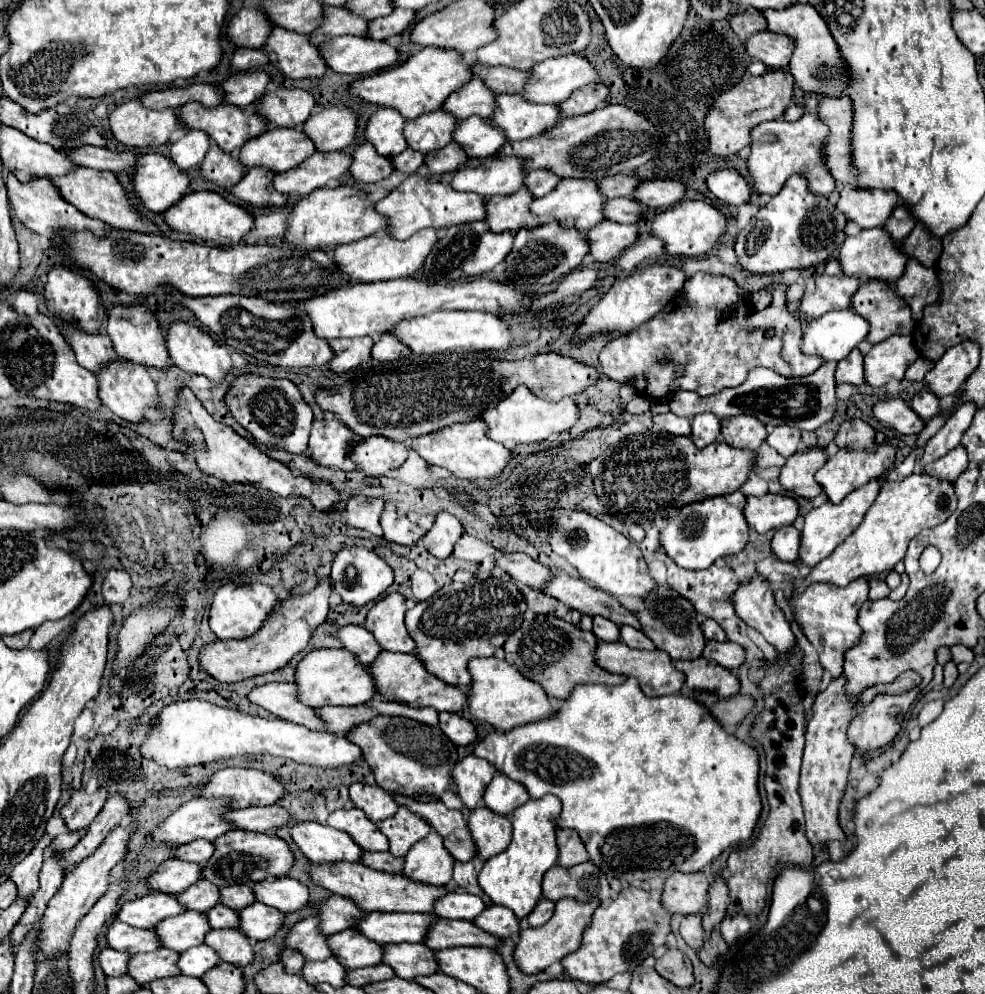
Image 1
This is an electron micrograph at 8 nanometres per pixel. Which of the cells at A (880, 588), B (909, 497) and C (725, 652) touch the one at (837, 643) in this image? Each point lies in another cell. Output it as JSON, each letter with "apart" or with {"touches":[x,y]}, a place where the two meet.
{"A":{"touches":[868,587]},"B":{"touches":[830,583]},"C":"apart"}

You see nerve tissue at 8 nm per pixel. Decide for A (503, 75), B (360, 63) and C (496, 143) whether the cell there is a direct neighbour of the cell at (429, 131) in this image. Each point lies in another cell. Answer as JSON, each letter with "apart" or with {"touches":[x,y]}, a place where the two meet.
{"A":"apart","B":"apart","C":{"touches":[455,130]}}

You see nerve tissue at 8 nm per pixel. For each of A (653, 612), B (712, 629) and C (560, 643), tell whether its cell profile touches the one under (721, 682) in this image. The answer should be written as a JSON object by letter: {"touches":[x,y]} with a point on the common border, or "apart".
{"A":{"touches":[687,658]},"B":"apart","C":"apart"}

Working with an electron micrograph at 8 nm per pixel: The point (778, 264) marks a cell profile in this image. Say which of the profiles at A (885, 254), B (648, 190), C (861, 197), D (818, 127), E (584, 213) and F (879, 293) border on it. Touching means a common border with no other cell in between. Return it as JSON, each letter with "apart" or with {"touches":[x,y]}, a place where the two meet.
{"A":{"touches":[842,243]},"B":"apart","C":{"touches":[841,211]},"D":{"touches":[808,187]},"E":"apart","F":"apart"}

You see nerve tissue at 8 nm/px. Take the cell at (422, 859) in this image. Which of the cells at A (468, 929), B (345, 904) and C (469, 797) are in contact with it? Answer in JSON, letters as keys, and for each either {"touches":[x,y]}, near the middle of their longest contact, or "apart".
{"A":"apart","B":"apart","C":"apart"}

